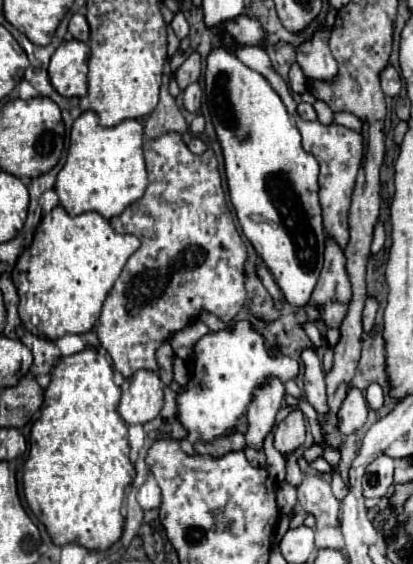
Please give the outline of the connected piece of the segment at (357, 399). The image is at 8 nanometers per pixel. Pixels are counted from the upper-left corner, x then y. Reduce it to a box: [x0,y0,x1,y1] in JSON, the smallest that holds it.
[338,388,368,436]

